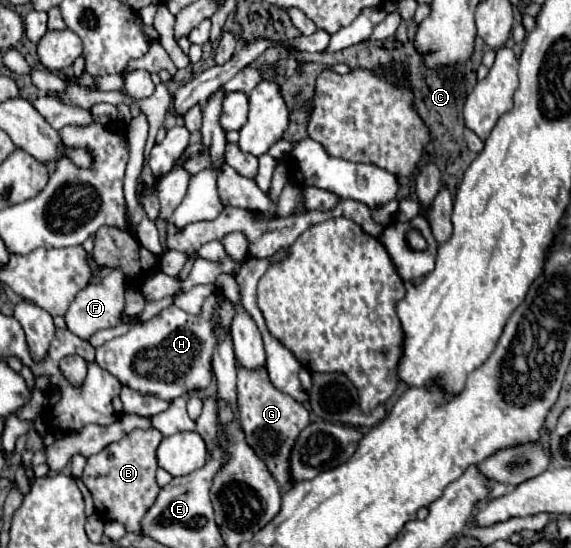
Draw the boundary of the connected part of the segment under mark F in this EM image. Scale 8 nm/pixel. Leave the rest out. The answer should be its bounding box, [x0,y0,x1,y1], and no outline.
[65,267,125,339]

